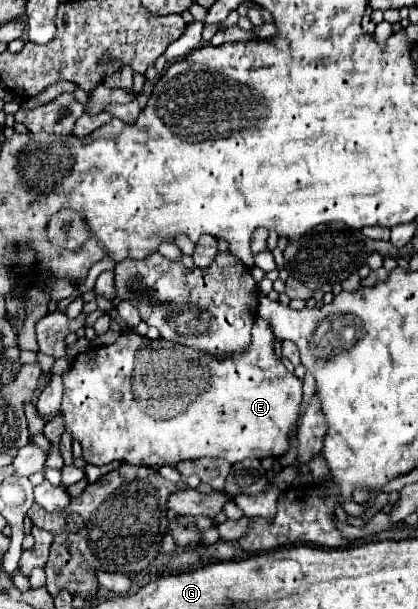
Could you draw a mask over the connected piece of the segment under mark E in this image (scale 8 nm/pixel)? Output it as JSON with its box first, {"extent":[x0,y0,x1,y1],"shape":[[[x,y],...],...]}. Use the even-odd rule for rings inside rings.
{"extent":[61,317,303,467],"shape":[[[261,317],[253,325],[253,341],[251,341],[249,349],[243,355],[233,355],[229,359],[211,359],[207,353],[177,345],[177,343],[171,345],[171,341],[165,341],[165,339],[151,341],[147,337],[133,333],[133,331],[125,331],[125,333],[121,333],[121,337],[113,345],[97,347],[93,351],[85,351],[85,353],[77,355],[73,359],[73,367],[63,373],[65,393],[63,393],[61,413],[65,419],[65,431],[71,433],[73,441],[81,443],[83,459],[91,465],[107,465],[113,461],[121,461],[121,463],[145,465],[145,467],[153,467],[153,465],[177,467],[181,461],[187,461],[187,459],[193,461],[193,459],[201,459],[201,457],[221,457],[229,463],[237,463],[237,461],[247,459],[247,457],[257,457],[257,459],[279,457],[281,453],[285,453],[289,449],[289,433],[297,425],[299,403],[301,403],[303,393],[301,393],[301,381],[293,373],[289,373],[281,361],[277,361],[275,351],[273,351],[273,343],[275,343],[275,335],[273,335],[269,323]]]}

